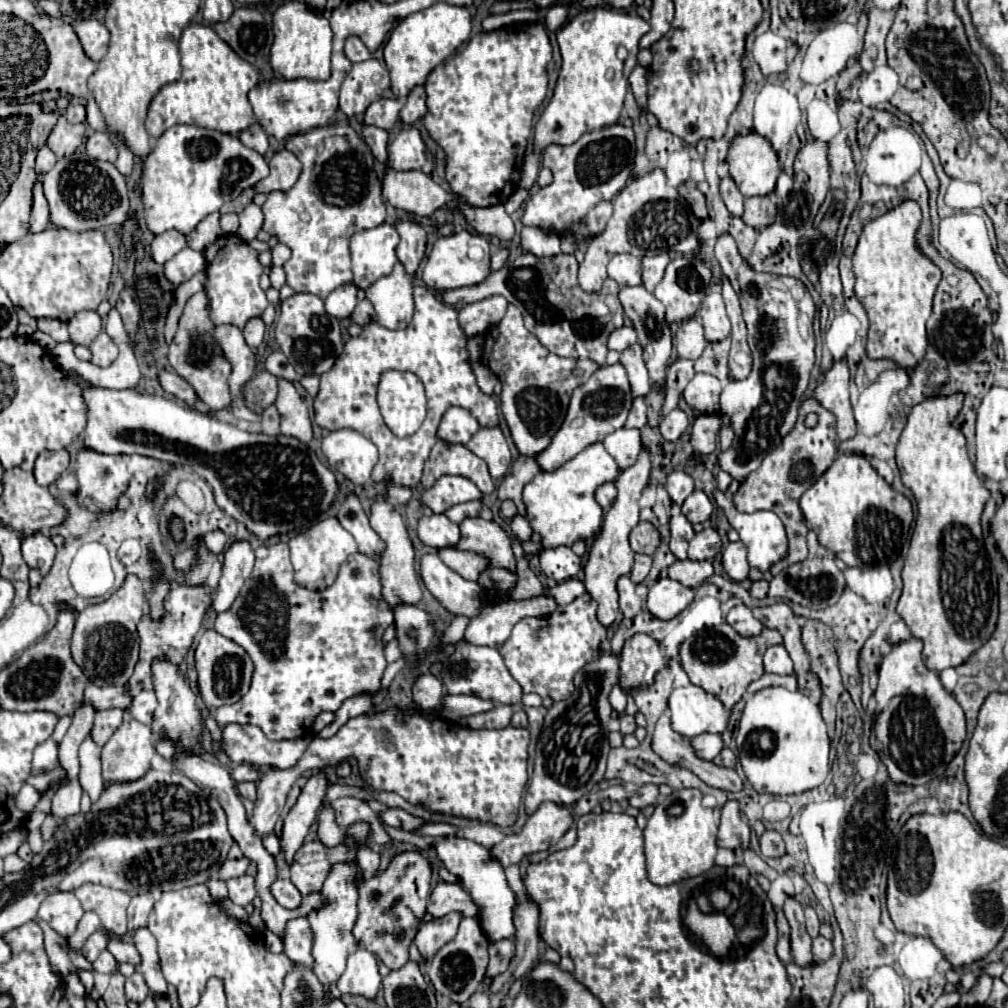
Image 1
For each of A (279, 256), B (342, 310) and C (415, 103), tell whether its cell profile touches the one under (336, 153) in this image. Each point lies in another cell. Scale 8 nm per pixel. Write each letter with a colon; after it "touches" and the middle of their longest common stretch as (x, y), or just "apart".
A: touches (290, 252)
B: touches (336, 287)
C: apart

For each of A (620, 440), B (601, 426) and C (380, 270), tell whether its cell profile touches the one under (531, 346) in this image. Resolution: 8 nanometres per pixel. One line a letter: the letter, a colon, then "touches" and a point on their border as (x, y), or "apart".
A: apart
B: touches (566, 412)
C: apart

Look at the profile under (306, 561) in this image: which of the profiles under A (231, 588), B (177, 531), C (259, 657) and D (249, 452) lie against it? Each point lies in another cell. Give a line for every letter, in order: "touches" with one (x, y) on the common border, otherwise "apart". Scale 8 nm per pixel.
A: apart
B: apart
C: touches (305, 586)
D: touches (312, 525)

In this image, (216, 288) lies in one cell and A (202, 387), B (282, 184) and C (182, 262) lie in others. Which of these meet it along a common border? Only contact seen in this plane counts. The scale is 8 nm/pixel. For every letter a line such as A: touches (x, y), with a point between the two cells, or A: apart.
A: touches (207, 307)
B: apart
C: touches (206, 261)

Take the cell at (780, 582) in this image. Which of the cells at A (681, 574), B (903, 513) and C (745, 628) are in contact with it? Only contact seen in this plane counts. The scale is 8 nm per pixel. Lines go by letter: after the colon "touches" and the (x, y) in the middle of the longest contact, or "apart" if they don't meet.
A: apart
B: touches (820, 543)
C: apart

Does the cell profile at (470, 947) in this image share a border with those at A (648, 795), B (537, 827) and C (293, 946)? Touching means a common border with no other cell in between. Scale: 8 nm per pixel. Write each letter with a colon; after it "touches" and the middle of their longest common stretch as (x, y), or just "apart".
A: apart
B: apart
C: apart

